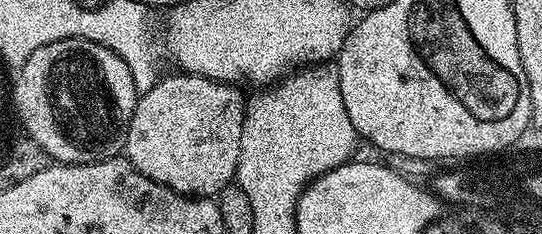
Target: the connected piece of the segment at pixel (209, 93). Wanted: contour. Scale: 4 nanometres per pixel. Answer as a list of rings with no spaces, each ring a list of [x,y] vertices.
[[[174,73],[169,77],[162,76],[156,80],[154,86],[140,94],[138,102],[135,103],[133,117],[130,119],[129,129],[126,135],[126,145],[124,147],[125,157],[130,163],[150,180],[165,184],[177,192],[187,194],[192,197],[215,197],[221,189],[228,186],[234,180],[237,157],[240,156],[241,129],[244,127],[244,113],[246,111],[247,99],[236,84],[219,83],[215,80],[205,78],[201,75],[189,75],[186,73]]]

